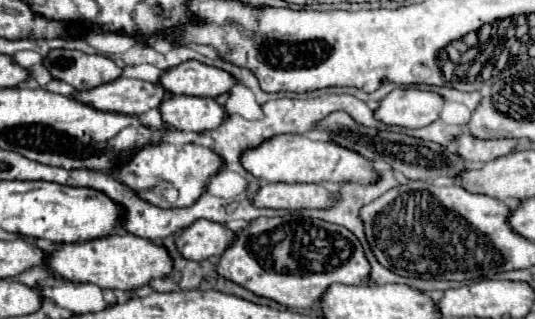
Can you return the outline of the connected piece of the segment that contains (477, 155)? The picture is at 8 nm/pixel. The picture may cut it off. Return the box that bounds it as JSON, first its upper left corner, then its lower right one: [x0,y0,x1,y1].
[456,132,516,164]

